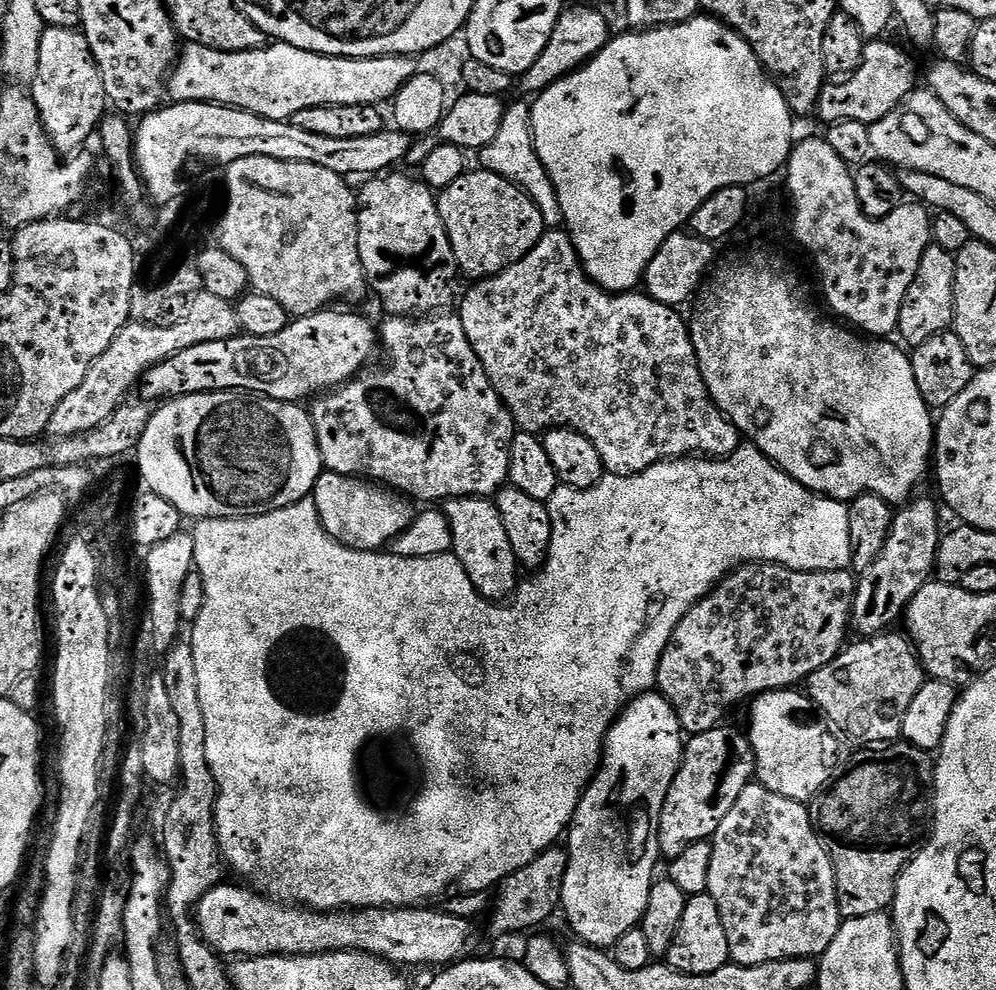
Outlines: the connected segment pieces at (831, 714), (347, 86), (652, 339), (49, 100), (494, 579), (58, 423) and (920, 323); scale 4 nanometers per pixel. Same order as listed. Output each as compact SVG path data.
M892 635L870 636L857 639L857 644L849 643L826 666L814 670L814 674L810 674L806 681L806 694L819 711L821 708L825 712L823 715L827 723L839 729L845 737L853 736L864 744L880 744L883 740L901 739L906 710L910 710L914 694L922 690L926 679L924 665L920 662L920 655L916 653L916 645L907 635Z
M279 42L245 52L223 52L185 43L168 77L166 92L181 104L202 100L206 104L241 108L262 118L291 120L298 110L314 106L383 105L383 100L391 101L396 91L416 76L416 63L414 56L371 56L368 60L323 56Z
M545 231L544 237L536 243L534 250L530 250L530 254L526 254L526 258L514 262L496 276L477 279L473 284L476 285L465 296L463 293L459 301L458 315L462 318L462 327L466 329L466 338L470 338L470 346L474 346L474 354L478 354L494 390L498 390L519 431L543 434L550 428L578 430L578 434L594 442L598 454L602 454L605 469L613 476L633 476L660 463L661 460L688 458L693 454L703 454L708 458L727 458L741 447L741 432L721 414L720 408L708 397L708 387L700 373L689 321L683 320L675 307L663 305L643 291L607 292L606 289L599 288L589 278L584 263L576 253L576 247L572 245L572 237L567 231Z
M45 27L42 34L42 46L38 46L38 74L30 82L30 95L34 106L40 111L40 121L55 146L61 154L76 154L88 139L93 139L99 129L101 120L109 111L106 86L102 86L102 74L98 70L98 62L94 62L94 54L90 50L90 42L86 42L80 28Z
M459 496L457 500L447 501L442 511L452 531L452 552L458 562L462 562L462 570L470 574L470 582L474 582L474 586L487 600L507 601L517 591L516 575L521 575L522 569L516 563L516 555L510 547L510 537L506 535L506 526L502 526L502 514L498 514L495 503L483 496Z
M228 302L216 304L216 316L212 316L212 320L208 320L208 324L196 324L196 320L192 320L192 324L185 324L182 320L174 322L174 324L158 324L159 322L130 322L127 324L116 335L114 342L110 342L106 354L102 354L102 358L98 358L90 366L90 371L86 374L86 378L82 378L78 390L66 394L66 398L62 398L62 402L58 402L58 406L54 409L54 414L48 423L47 435L52 438L63 438L86 434L92 428L98 428L102 422L106 422L106 418L110 418L110 414L114 414L114 410L118 410L120 405L125 403L126 397L129 395L127 392L135 384L137 387L143 381L144 375L154 366L166 362L166 358L170 358L176 352L190 350L190 346L198 346L202 342L226 341L239 335L241 329L240 323L237 322L235 307L229 304L227 308L224 308Z
M929 244L926 254L922 254L922 262L918 262L918 274L914 274L914 282L910 282L910 290L906 290L906 298L900 307L898 336L905 340L905 345L921 344L926 342L926 338L934 338L934 334L953 327L955 269L956 257L953 253L937 244Z

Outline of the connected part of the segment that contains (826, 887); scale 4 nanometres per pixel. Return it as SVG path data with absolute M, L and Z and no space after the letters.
M753 782L746 786L746 790L742 790L742 794L738 794L738 802L734 802L730 814L726 814L726 818L722 818L722 826L718 826L718 830L712 835L710 882L708 883L707 895L712 896L714 902L718 902L718 914L722 914L722 930L726 930L726 942L728 943L728 955L731 963L742 966L758 966L775 960L819 958L824 955L824 951L830 946L830 942L834 942L834 938L838 934L842 917L834 866L817 825L814 823L813 813L812 816L808 813L808 807L807 803L782 798L782 794L774 794L770 790L766 790L763 784Z

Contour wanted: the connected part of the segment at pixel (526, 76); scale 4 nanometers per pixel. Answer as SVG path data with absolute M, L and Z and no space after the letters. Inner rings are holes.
M588 6L567 7L559 22L555 24L546 49L539 56L530 70L523 73L518 80L518 90L530 96L537 95L547 89L556 80L583 67L593 57L600 53L612 37L605 16L598 10Z

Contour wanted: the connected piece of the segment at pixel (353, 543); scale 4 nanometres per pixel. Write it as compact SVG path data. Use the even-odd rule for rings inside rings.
M321 472L314 493L322 526L339 544L359 552L379 552L407 530L417 509L409 497L364 478Z

